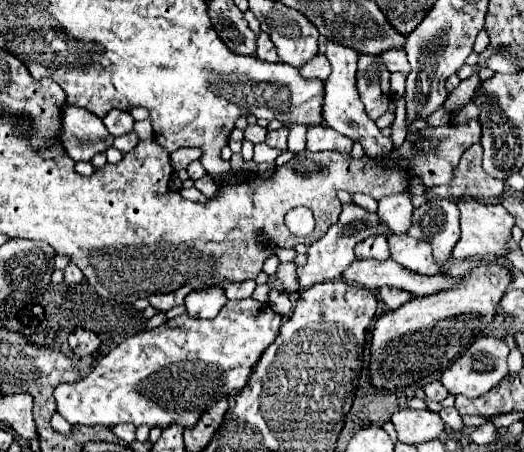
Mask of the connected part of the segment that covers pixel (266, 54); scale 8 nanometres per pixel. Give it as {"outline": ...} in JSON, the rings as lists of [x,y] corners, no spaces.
{"outline":[[[259,32],[259,38],[257,38],[257,58],[265,60],[265,62],[279,62],[277,50],[275,50],[269,34],[265,34],[265,32]]]}

